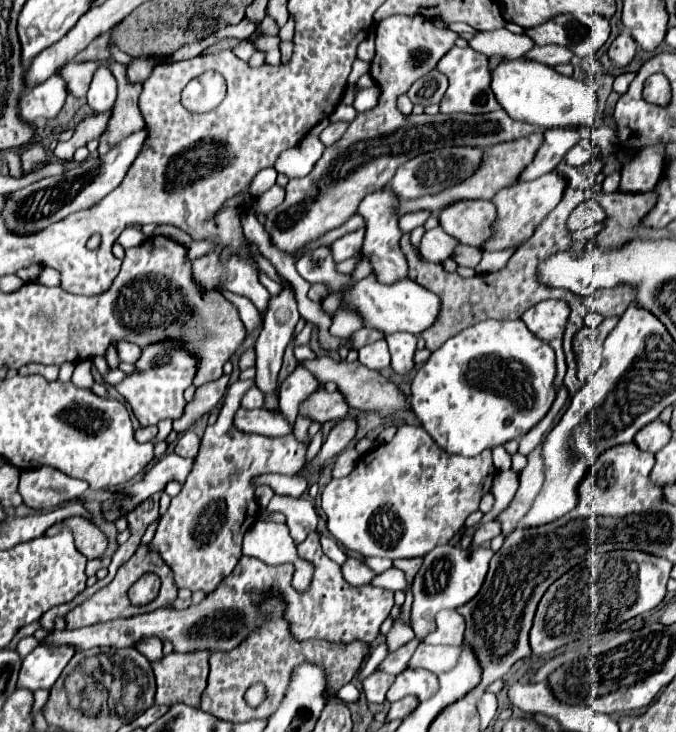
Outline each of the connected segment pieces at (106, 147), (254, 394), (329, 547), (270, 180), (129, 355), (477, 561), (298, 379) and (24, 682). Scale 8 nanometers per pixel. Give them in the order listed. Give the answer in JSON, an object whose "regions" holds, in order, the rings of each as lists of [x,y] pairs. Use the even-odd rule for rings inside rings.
{"regions":[[[[112,63],[112,73],[118,81],[118,103],[113,107],[108,129],[98,139],[100,155],[106,155],[106,151],[110,151],[110,147],[116,147],[122,139],[126,139],[126,135],[132,135],[144,127],[144,119],[138,109],[138,95],[142,91],[142,85],[126,83],[124,71],[126,67],[122,63]]],[[[252,387],[252,389],[244,395],[244,399],[242,399],[242,407],[246,407],[248,411],[250,411],[250,409],[258,409],[258,407],[262,407],[264,401],[266,401],[266,395],[262,395],[262,391],[258,391],[258,387]]],[[[322,535],[322,547],[324,547],[324,553],[326,553],[332,561],[338,561],[340,565],[342,565],[342,563],[346,563],[348,555],[344,553],[344,549],[340,547],[340,543],[338,543],[338,541],[330,539],[330,535]]],[[[268,167],[268,169],[262,169],[254,175],[254,179],[250,181],[248,185],[248,191],[252,197],[260,197],[262,193],[266,193],[272,185],[276,183],[276,169],[274,167]]],[[[120,341],[118,343],[118,355],[124,363],[136,363],[138,361],[138,355],[140,355],[140,347],[134,345],[134,343],[126,343],[126,341]]],[[[440,545],[424,557],[424,563],[412,583],[414,601],[410,611],[410,627],[418,637],[424,637],[434,627],[434,615],[440,609],[456,609],[480,591],[492,555],[494,551],[490,547],[460,549],[454,545]]],[[[296,367],[294,373],[282,383],[280,411],[286,419],[296,419],[302,401],[306,401],[318,389],[318,379],[304,367]]],[[[38,645],[24,661],[19,671],[17,688],[31,691],[51,689],[66,663],[72,659],[72,647],[42,647]]]]}

